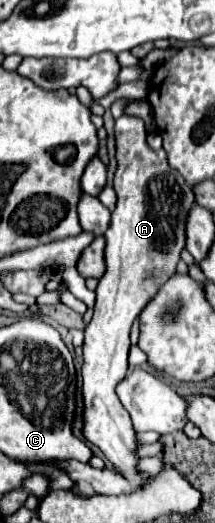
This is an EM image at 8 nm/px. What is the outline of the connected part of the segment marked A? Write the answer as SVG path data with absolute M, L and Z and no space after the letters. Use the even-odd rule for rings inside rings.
M127 116L115 120L115 138L117 138L117 172L115 172L115 192L117 192L117 206L111 212L111 228L105 232L105 274L99 278L97 284L97 304L93 312L93 320L85 328L85 344L83 344L83 400L85 400L85 426L83 434L89 442L101 448L111 464L135 486L141 490L149 474L137 468L139 456L137 450L141 448L137 442L137 432L133 430L129 412L123 408L115 394L115 386L125 378L127 372L127 354L129 354L129 330L135 318L143 312L143 308L151 302L151 298L159 292L159 288L177 272L177 264L181 260L181 250L185 248L185 226L191 208L195 206L193 188L187 186L183 176L167 164L163 148L153 150L145 142L145 122L139 116Z

